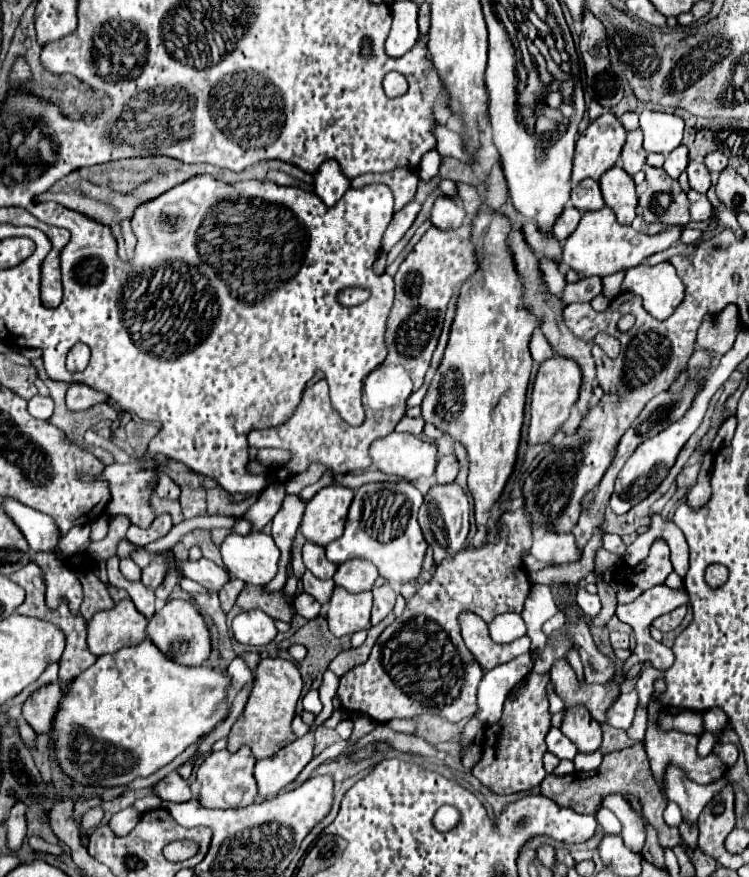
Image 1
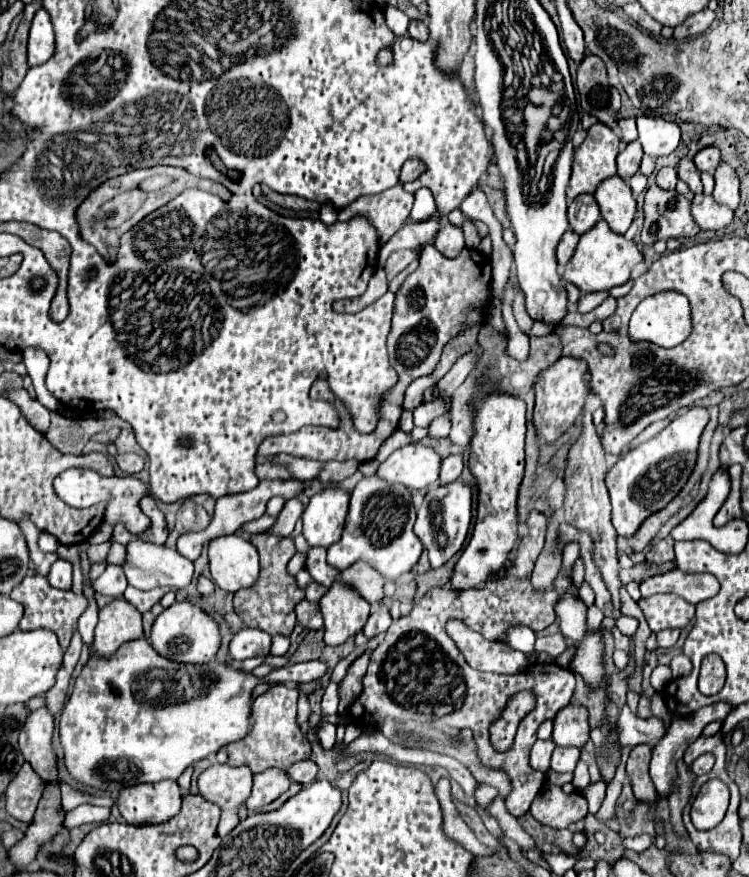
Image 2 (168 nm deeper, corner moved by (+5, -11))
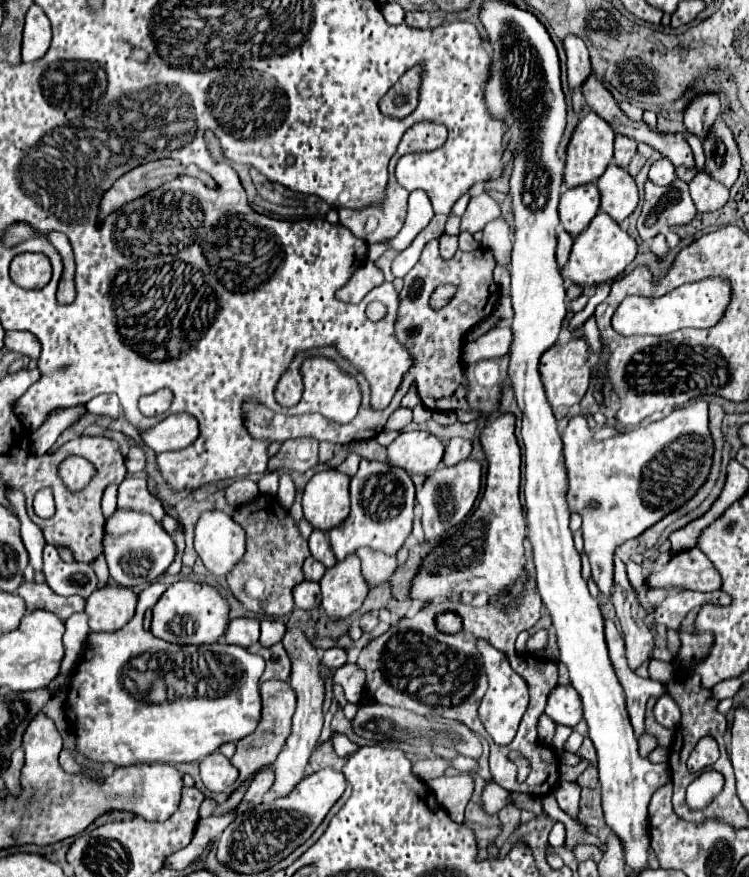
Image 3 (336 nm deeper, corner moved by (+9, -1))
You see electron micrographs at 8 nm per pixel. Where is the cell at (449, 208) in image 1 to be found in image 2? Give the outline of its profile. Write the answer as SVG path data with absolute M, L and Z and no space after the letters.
M445 224L441 226L441 230L437 232L435 238L435 248L447 256L447 258L457 258L457 254L465 248L465 240L463 240L463 232L461 228L453 226L453 224Z

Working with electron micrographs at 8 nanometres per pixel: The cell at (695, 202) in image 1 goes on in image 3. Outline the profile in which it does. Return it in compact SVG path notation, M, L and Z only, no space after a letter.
M697 172L697 176L689 182L689 192L695 202L695 208L705 214L705 212L715 212L723 208L729 200L729 190L715 182L707 172Z

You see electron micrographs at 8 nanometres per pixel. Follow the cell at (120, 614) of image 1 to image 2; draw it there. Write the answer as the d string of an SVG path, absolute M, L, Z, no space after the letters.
M117 598L99 610L99 624L95 626L93 646L101 656L111 656L121 644L141 636L141 614L133 604Z

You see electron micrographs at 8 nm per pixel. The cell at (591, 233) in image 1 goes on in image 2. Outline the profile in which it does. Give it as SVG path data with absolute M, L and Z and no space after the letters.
M599 220L593 230L581 236L573 258L569 260L569 266L565 268L563 278L571 284L575 284L581 292L599 292L599 290L611 290L615 286L621 286L629 280L631 268L643 260L643 254L639 252L637 244L633 240L625 240L621 234L615 234L605 220Z

